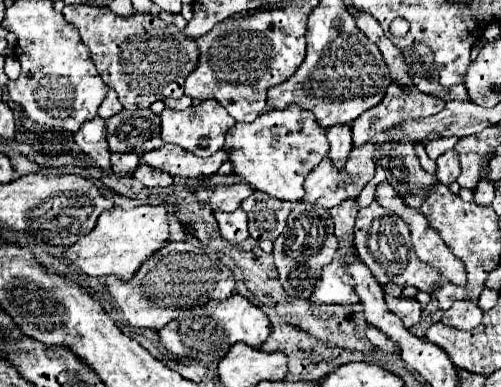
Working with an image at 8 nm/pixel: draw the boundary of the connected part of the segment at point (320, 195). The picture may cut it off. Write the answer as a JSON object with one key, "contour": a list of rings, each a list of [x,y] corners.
{"contour":[[[409,139],[402,140],[401,142],[389,142],[379,146],[371,143],[366,143],[365,146],[357,146],[351,150],[349,154],[349,162],[345,162],[345,166],[341,170],[337,170],[333,166],[333,162],[329,162],[329,158],[323,158],[323,162],[307,176],[305,180],[305,198],[303,202],[309,202],[309,204],[321,204],[325,208],[333,208],[337,204],[341,204],[343,200],[349,200],[349,198],[357,198],[359,192],[365,188],[365,184],[375,176],[375,164],[371,160],[371,152],[376,149],[383,151],[391,151],[399,144],[415,143]]]}

